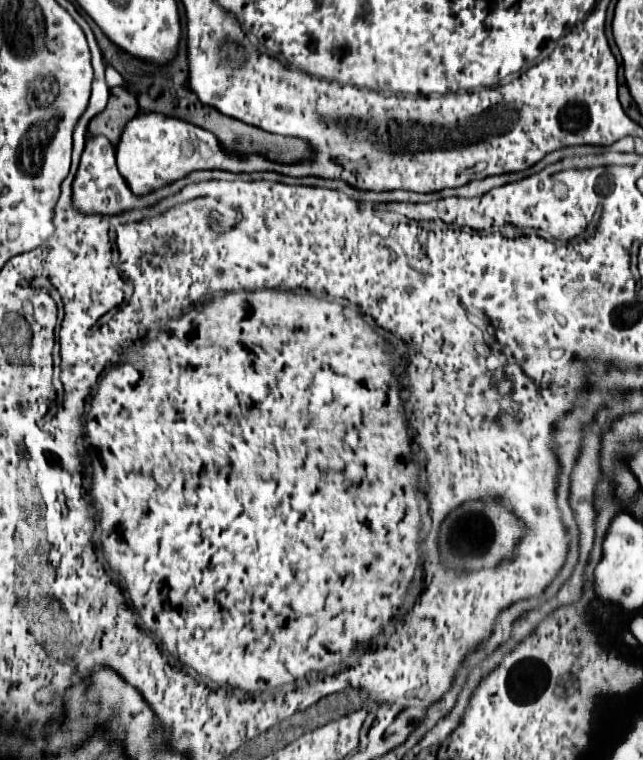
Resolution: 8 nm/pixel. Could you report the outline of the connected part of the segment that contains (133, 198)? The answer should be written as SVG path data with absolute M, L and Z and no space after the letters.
M90 135L86 139L86 147L84 147L80 167L78 167L78 177L74 179L72 189L74 189L74 205L86 213L112 215L112 213L120 213L124 209L148 207L148 205L154 205L156 201L162 199L162 195L158 195L156 191L148 193L148 195L134 195L132 193L132 189L126 185L124 177L116 169L114 145L110 141L106 141L106 137L102 137L102 135Z

